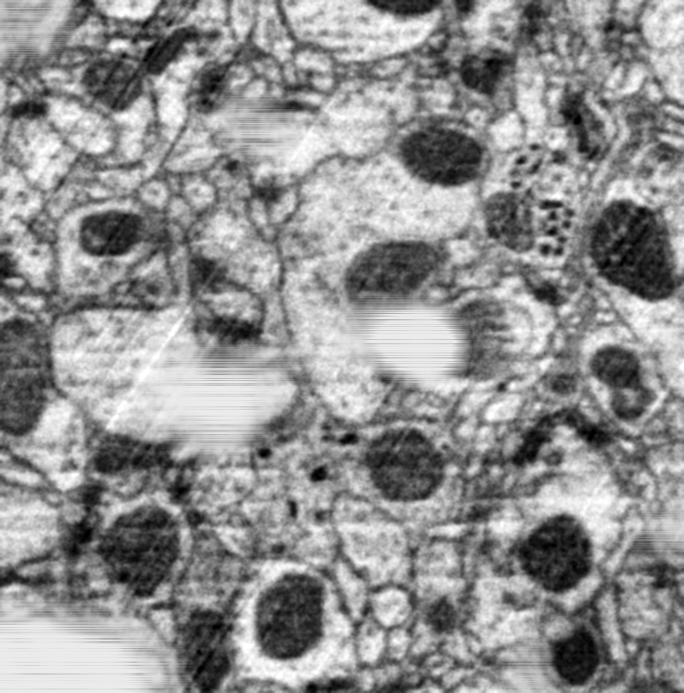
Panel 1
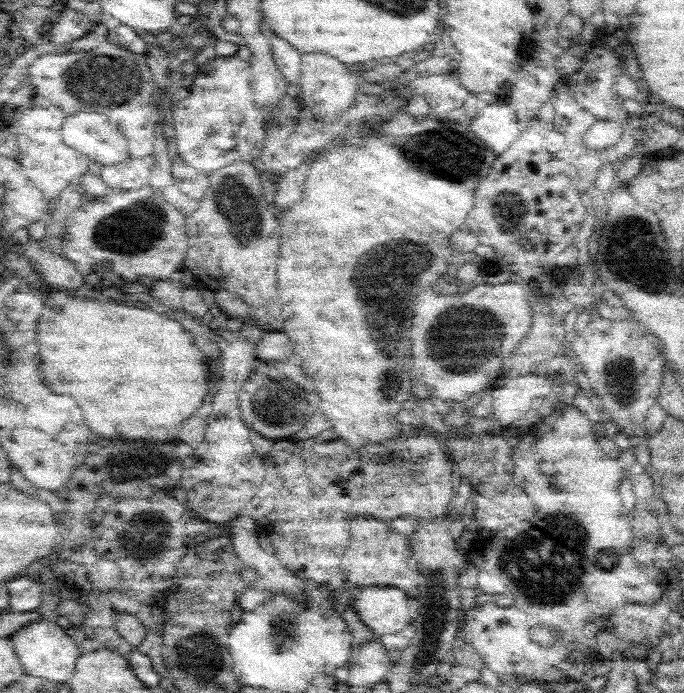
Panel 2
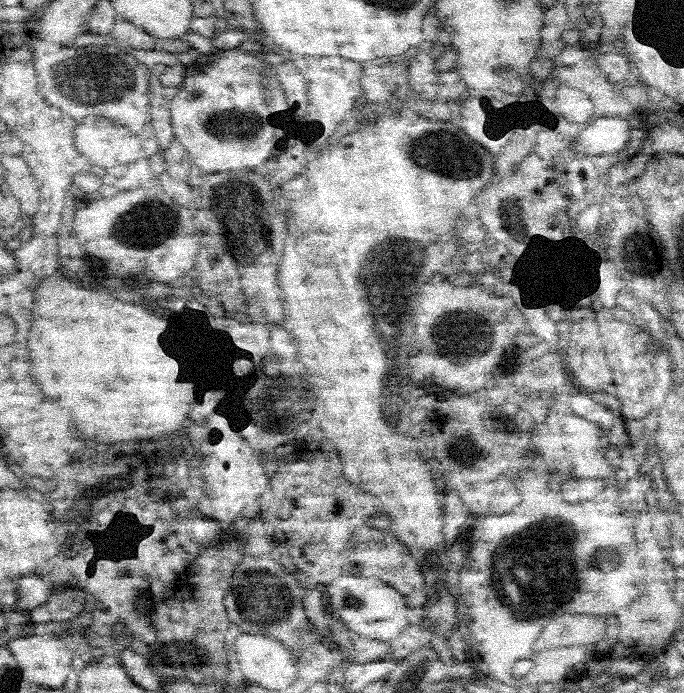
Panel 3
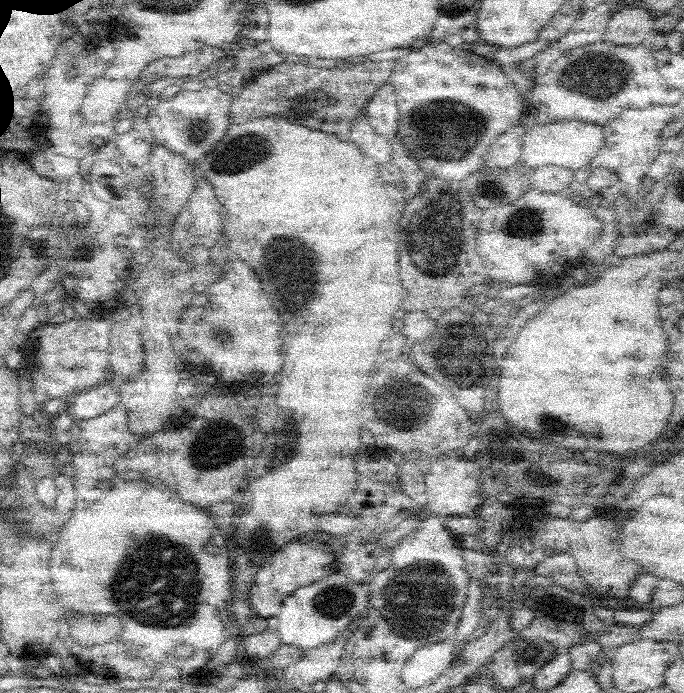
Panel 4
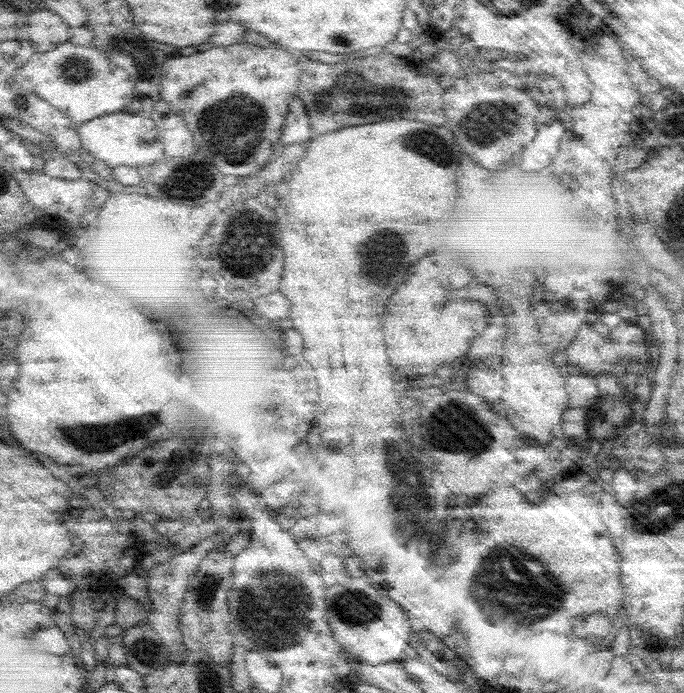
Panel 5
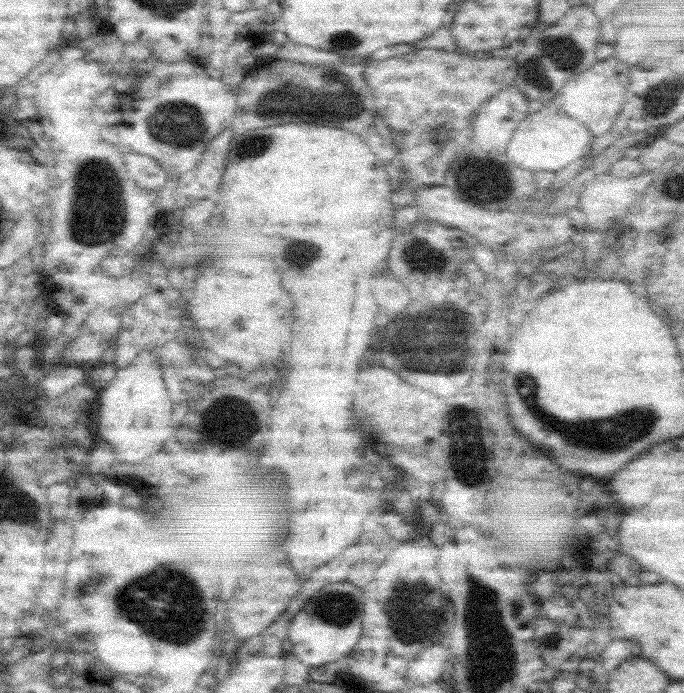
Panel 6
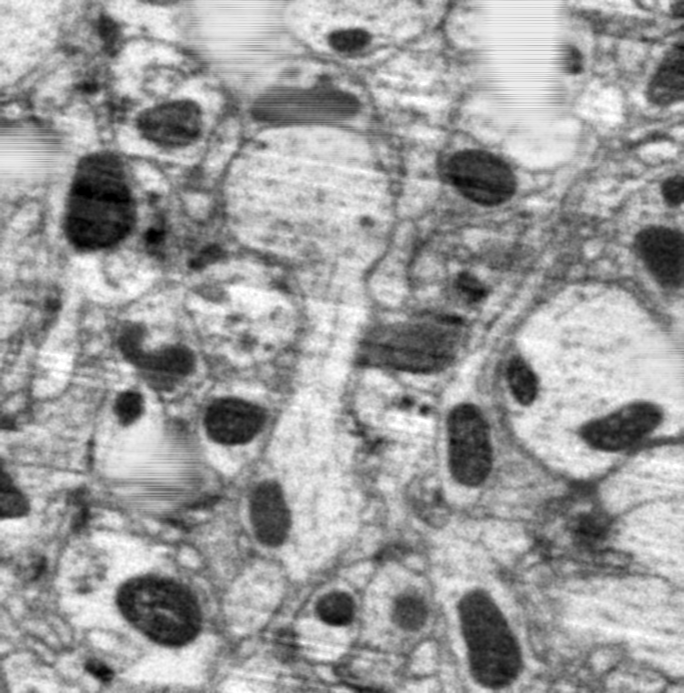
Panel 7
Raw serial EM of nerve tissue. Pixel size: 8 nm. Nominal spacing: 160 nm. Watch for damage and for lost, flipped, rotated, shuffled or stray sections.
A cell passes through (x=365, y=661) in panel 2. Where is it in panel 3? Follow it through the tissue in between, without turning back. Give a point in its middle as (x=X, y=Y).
(x=357, y=678)

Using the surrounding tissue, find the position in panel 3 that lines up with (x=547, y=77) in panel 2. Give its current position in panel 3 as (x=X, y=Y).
(x=547, y=77)

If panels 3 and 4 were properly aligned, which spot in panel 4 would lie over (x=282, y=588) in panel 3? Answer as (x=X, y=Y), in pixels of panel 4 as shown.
(x=401, y=588)

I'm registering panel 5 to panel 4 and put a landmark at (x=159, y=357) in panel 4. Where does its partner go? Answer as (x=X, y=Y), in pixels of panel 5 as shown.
(x=517, y=352)

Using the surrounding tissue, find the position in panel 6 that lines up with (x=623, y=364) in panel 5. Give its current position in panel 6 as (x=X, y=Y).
(x=53, y=369)

